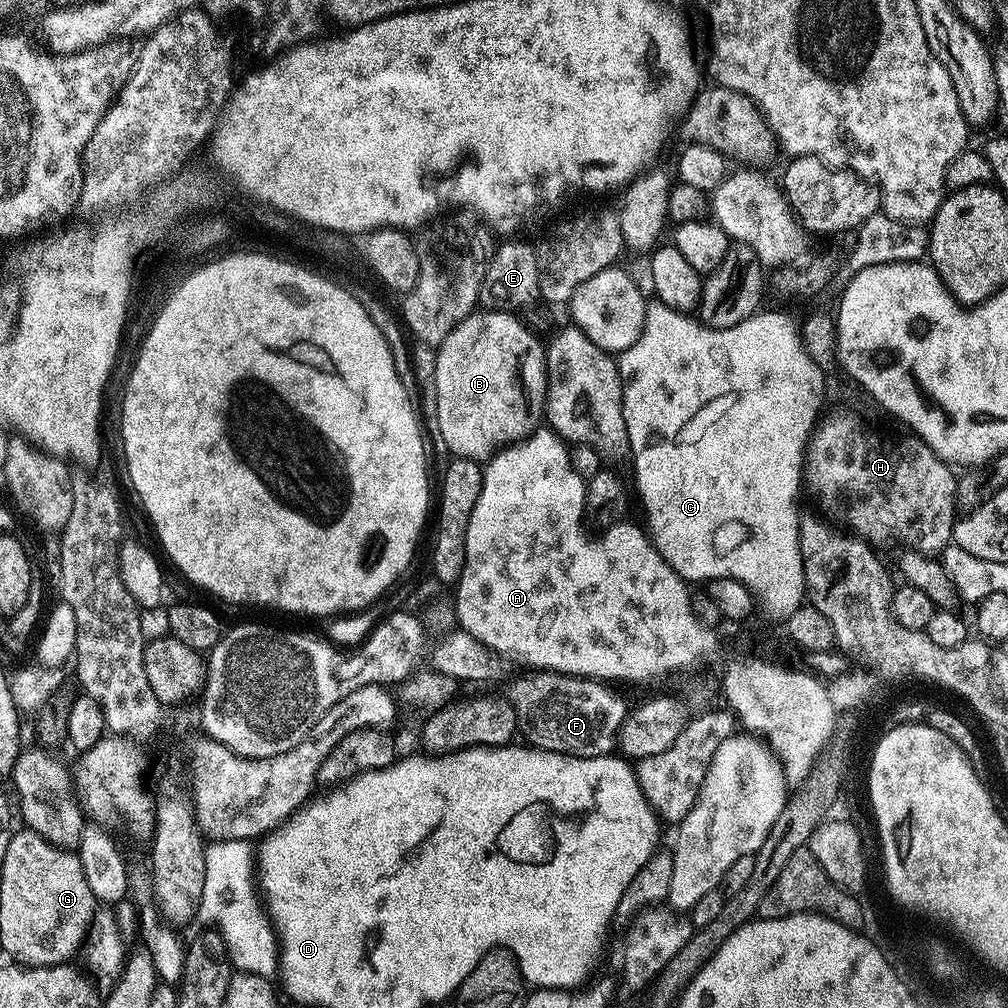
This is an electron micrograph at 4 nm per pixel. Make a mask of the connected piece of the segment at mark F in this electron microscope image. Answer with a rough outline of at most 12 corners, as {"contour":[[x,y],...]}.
{"contour":[[532,670],[506,699],[523,743],[607,756],[629,705],[607,683]]}

